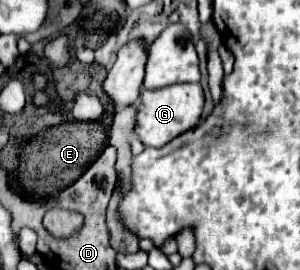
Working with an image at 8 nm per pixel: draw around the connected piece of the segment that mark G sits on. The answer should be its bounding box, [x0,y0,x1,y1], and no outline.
[135,83,203,147]

